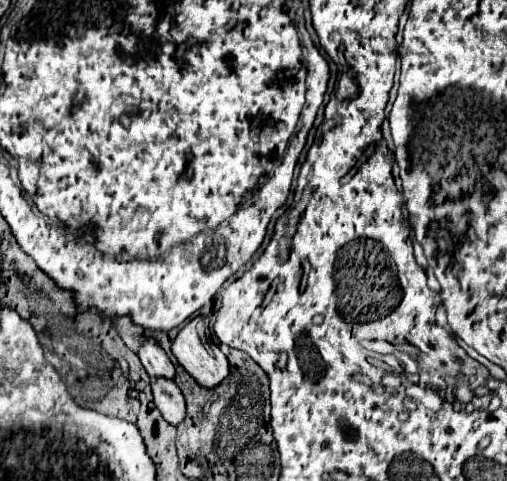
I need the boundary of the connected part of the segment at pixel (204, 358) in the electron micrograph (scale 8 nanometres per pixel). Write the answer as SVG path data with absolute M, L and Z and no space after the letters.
M202 316L190 320L178 332L172 342L172 354L202 388L212 390L230 374L230 364L212 342L208 320Z

